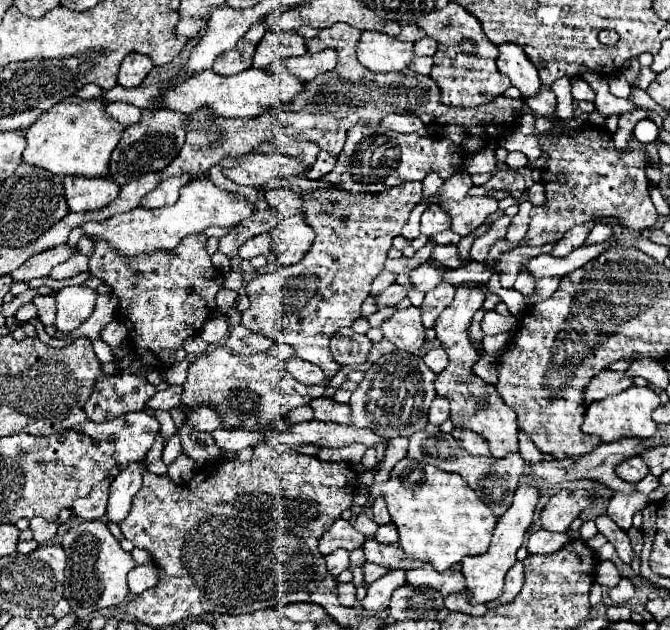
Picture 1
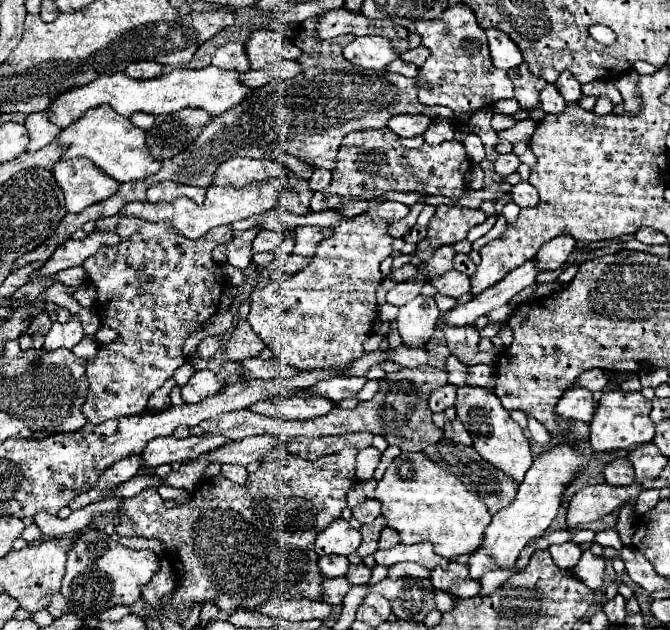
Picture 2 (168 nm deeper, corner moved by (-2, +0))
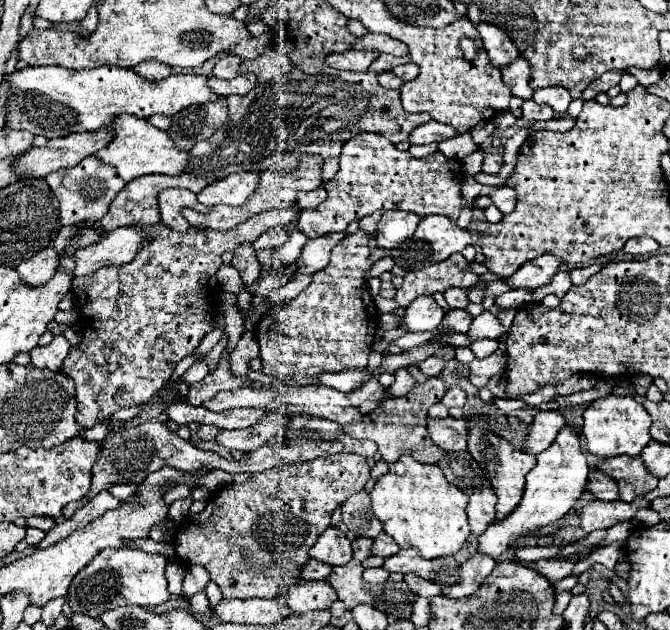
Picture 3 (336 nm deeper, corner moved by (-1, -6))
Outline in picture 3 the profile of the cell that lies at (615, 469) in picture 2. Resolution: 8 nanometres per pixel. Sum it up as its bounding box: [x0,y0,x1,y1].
[585,470,619,502]

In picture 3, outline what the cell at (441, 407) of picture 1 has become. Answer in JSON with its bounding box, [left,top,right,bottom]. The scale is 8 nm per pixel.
[441,386,467,408]

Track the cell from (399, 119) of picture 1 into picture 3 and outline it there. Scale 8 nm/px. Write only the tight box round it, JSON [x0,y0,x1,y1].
[409,120,459,144]

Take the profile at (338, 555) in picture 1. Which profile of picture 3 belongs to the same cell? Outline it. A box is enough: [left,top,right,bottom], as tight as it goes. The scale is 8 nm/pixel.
[301,558,333,580]

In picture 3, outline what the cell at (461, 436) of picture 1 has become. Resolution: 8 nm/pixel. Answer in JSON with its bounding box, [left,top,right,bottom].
[427,418,467,452]

